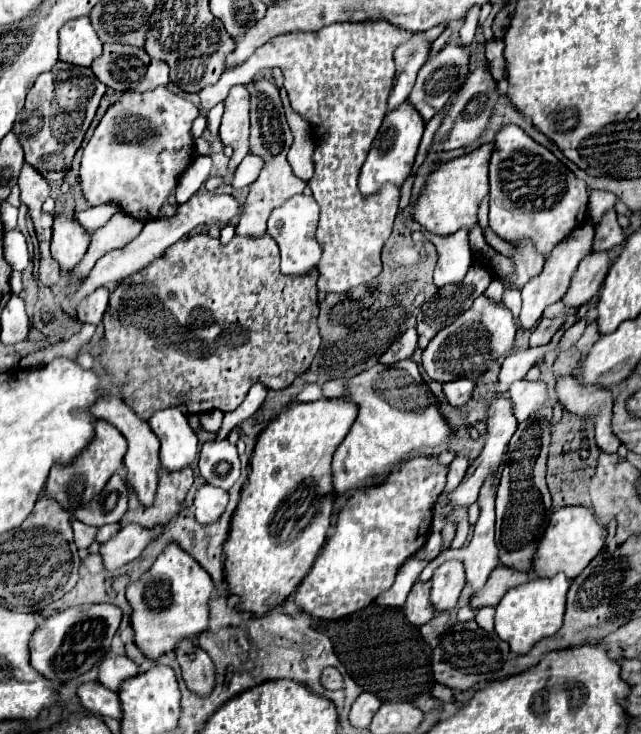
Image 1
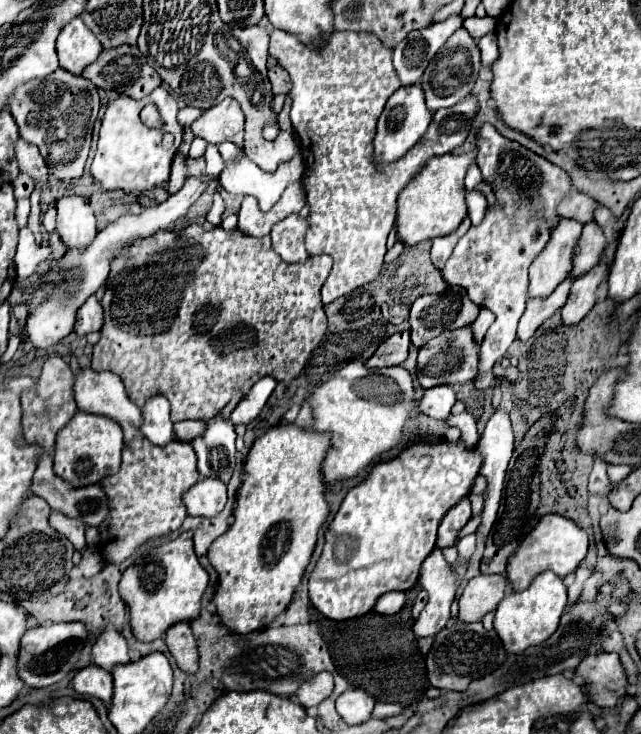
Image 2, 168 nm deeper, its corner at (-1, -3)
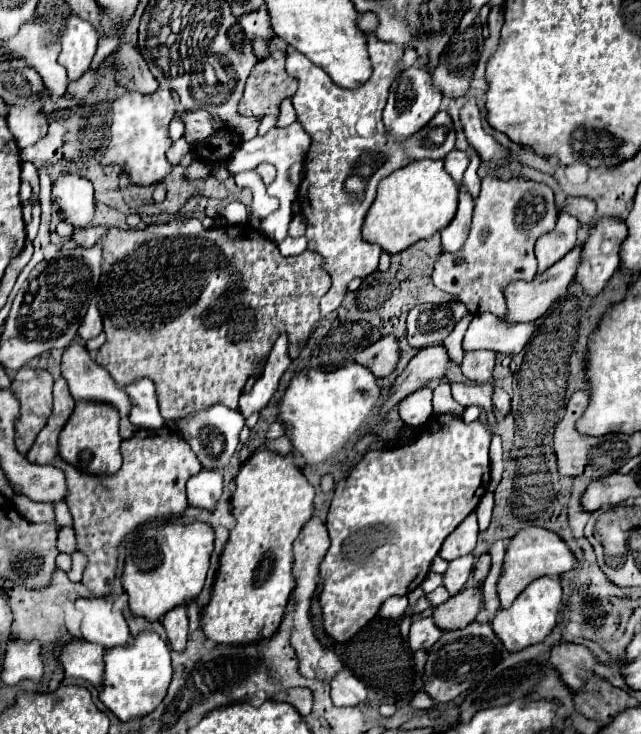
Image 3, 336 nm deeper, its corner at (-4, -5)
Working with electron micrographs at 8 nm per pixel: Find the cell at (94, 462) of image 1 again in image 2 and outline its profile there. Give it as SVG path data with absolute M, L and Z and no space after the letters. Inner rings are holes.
M79 412L57 434L53 452L53 470L73 488L85 488L101 482L105 476L115 474L121 466L121 452L123 452L123 430L117 422L105 416Z

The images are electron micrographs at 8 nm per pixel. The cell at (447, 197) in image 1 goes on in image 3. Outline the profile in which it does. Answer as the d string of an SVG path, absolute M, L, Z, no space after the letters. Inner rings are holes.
M418 160L406 164L386 176L378 184L376 200L364 220L366 242L380 244L388 254L398 254L418 240L430 238L434 232L448 226L458 208L458 186L444 170L442 160Z

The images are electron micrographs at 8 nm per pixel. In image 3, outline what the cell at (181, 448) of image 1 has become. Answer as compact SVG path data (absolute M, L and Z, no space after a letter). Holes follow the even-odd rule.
M140 378L128 386L122 386L122 390L128 394L128 398L132 402L128 418L134 426L146 428L146 430L158 430L158 428L166 426L166 422L158 410L158 400L156 400L156 390L154 390L152 380Z

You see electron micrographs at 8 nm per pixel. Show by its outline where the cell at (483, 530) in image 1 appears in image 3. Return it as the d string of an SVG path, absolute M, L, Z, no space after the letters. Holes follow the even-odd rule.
M494 386L492 404L494 404L494 408L500 410L502 414L508 414L508 412L510 412L510 396L508 396L502 388L498 388L498 386Z

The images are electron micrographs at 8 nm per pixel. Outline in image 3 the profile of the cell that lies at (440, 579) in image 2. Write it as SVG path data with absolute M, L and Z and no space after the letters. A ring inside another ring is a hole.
M416 618L410 626L410 648L422 650L434 646L434 642L442 636L442 630L432 622L432 618Z

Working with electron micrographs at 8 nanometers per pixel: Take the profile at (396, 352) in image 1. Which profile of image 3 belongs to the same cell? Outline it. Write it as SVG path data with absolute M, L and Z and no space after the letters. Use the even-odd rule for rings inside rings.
M384 336L376 344L370 344L368 348L356 354L356 362L374 372L376 378L388 376L396 368L398 358L398 340L394 336Z

